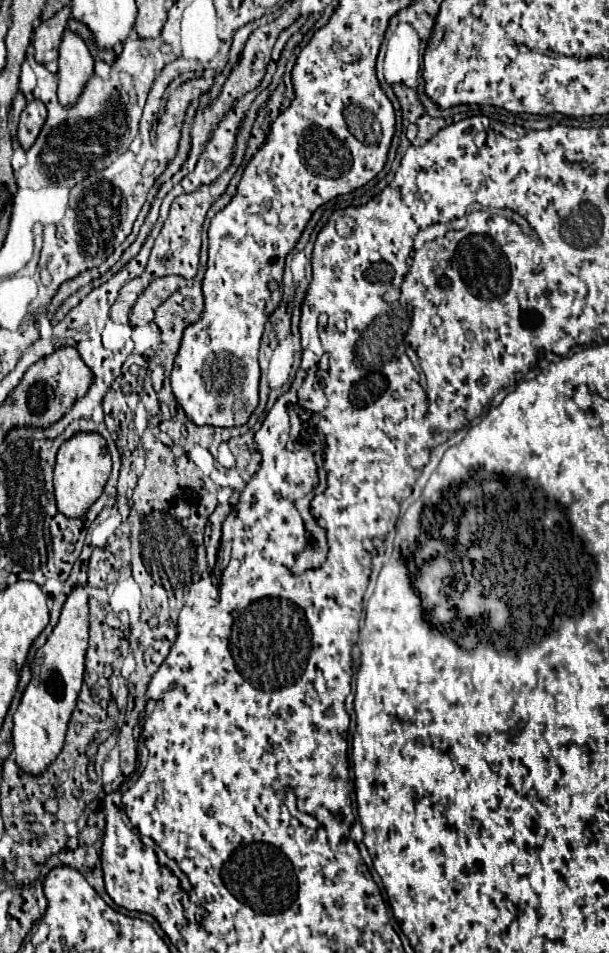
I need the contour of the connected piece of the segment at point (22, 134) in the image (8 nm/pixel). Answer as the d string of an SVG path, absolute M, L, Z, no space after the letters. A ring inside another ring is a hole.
M33 100L31 104L25 106L25 110L21 112L19 128L17 128L17 138L23 146L23 150L29 150L33 146L33 142L37 140L45 120L47 120L47 110L45 110L43 102Z

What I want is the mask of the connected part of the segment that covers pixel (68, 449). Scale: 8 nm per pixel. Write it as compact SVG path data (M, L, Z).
M77 434L59 448L53 484L57 510L67 518L83 516L91 508L91 504L103 494L103 488L111 474L111 456L105 446L107 444L99 434Z

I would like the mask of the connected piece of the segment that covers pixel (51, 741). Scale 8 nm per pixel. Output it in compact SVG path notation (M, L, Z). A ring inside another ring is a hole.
M77 586L67 596L67 602L61 610L59 624L47 638L45 646L37 650L31 672L33 678L23 692L21 704L13 716L13 746L15 746L15 762L29 776L43 774L59 756L69 718L75 710L77 696L83 684L85 674L85 652L89 642L89 608L87 608L87 592Z

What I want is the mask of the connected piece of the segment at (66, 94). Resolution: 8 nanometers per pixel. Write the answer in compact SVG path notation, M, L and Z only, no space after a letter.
M65 30L59 46L59 102L61 106L75 106L81 98L83 88L93 78L93 56L89 54L85 42Z

